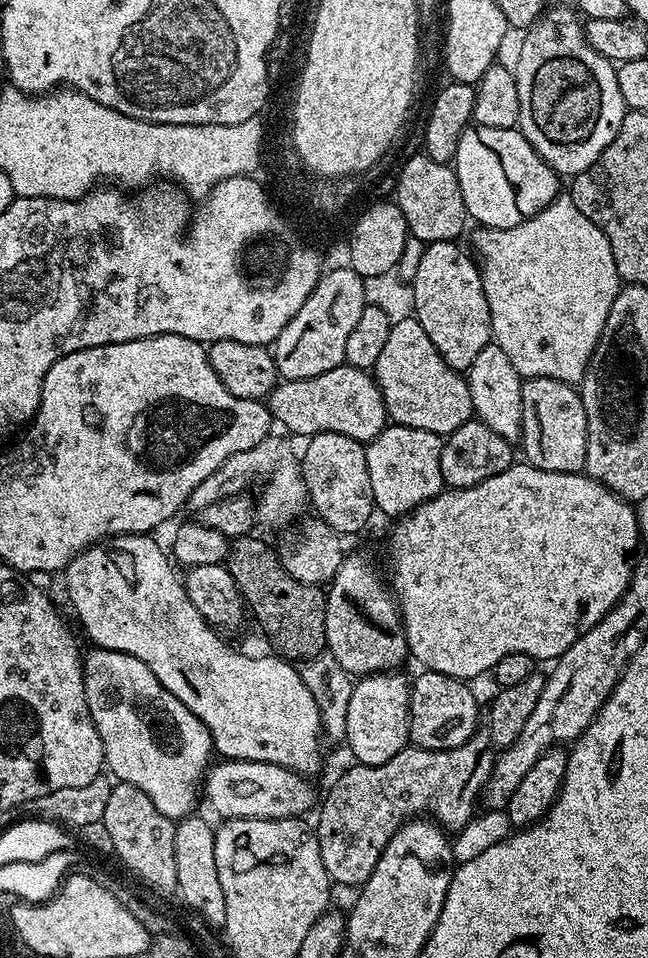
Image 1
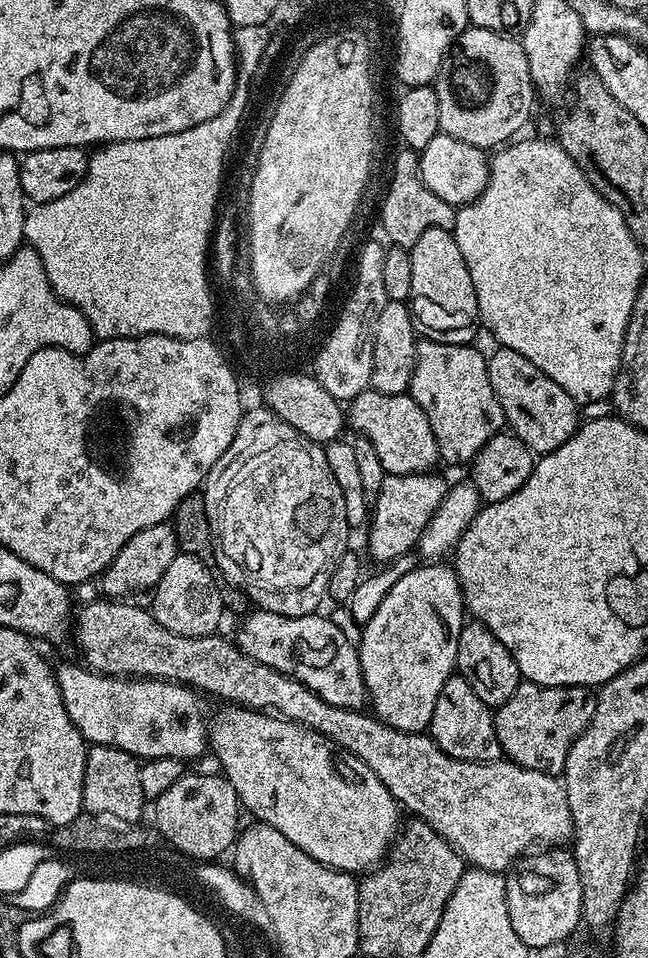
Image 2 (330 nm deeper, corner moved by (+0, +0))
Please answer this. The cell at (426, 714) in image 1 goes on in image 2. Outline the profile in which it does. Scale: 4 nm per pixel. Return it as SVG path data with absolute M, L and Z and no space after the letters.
M453 674L438 693L438 703L434 706L434 718L430 718L427 731L432 741L450 758L469 760L475 764L490 764L501 759L500 743L494 730L494 712L474 690L470 690L470 682L459 674Z

